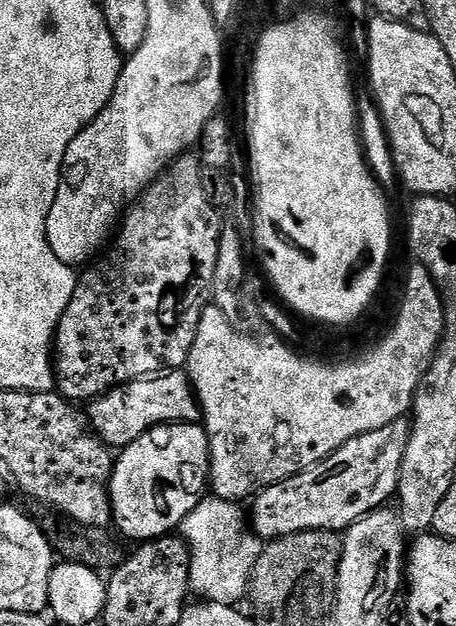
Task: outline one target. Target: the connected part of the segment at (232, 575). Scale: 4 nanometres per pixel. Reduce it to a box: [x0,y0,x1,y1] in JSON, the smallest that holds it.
[179,496,265,606]

